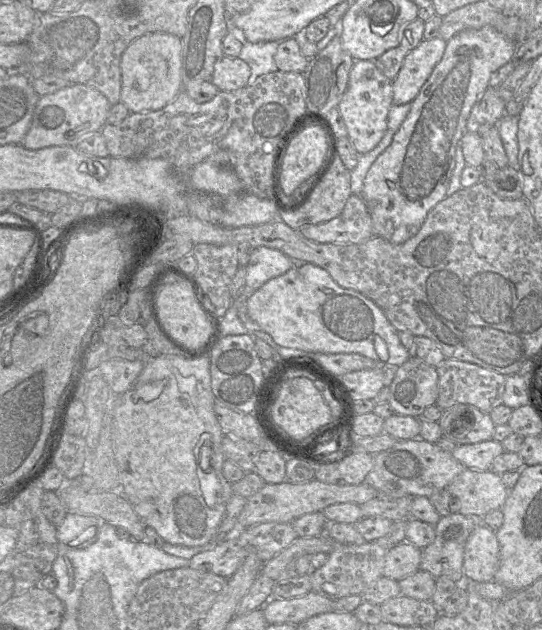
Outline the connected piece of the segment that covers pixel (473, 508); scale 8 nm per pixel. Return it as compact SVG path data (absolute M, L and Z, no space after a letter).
M465 468L456 476L447 489L451 495L457 498L459 513L471 518L481 518L493 510L502 509L509 493L509 490L502 482L501 475L491 470L470 468Z

